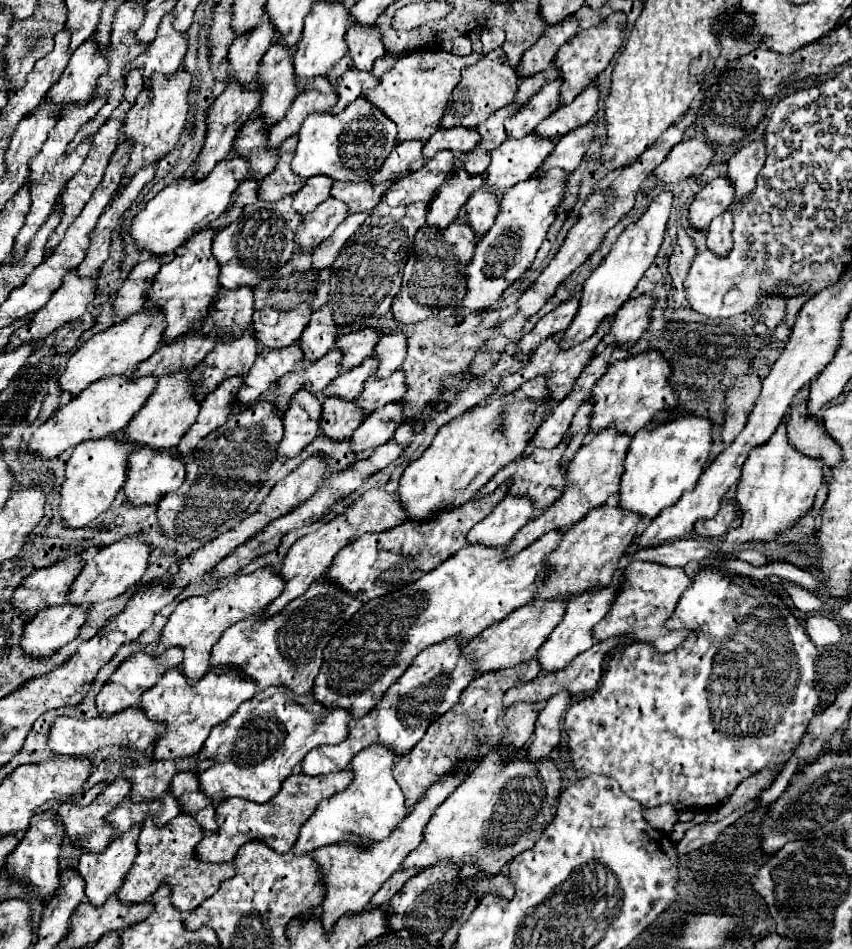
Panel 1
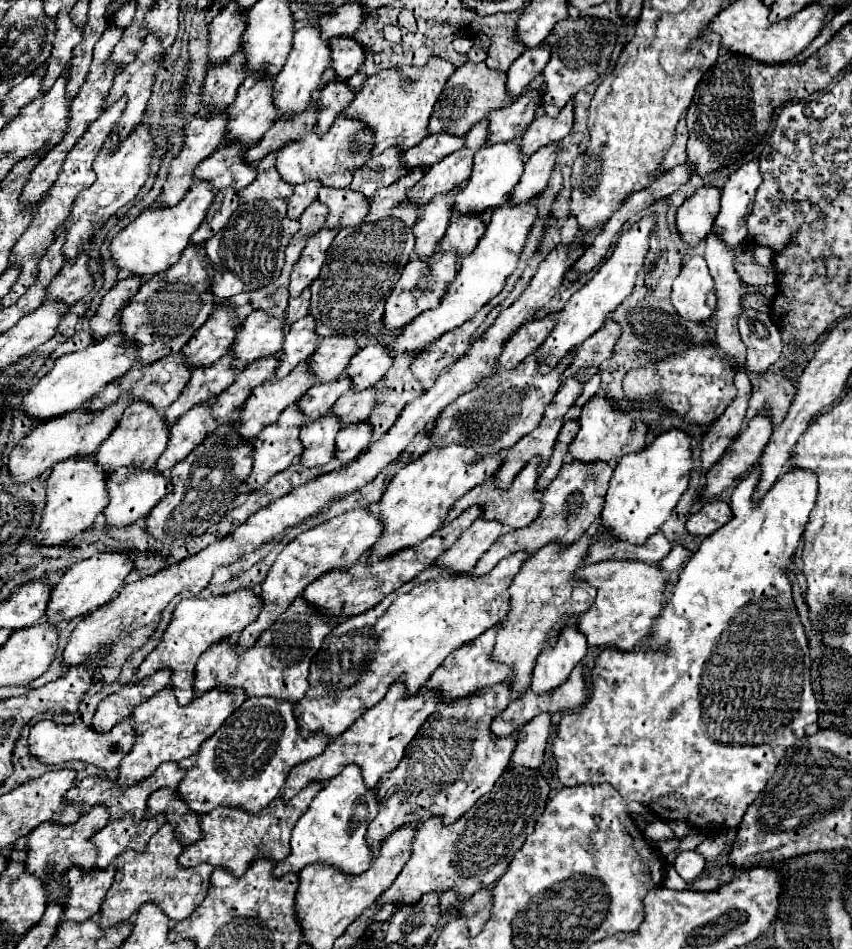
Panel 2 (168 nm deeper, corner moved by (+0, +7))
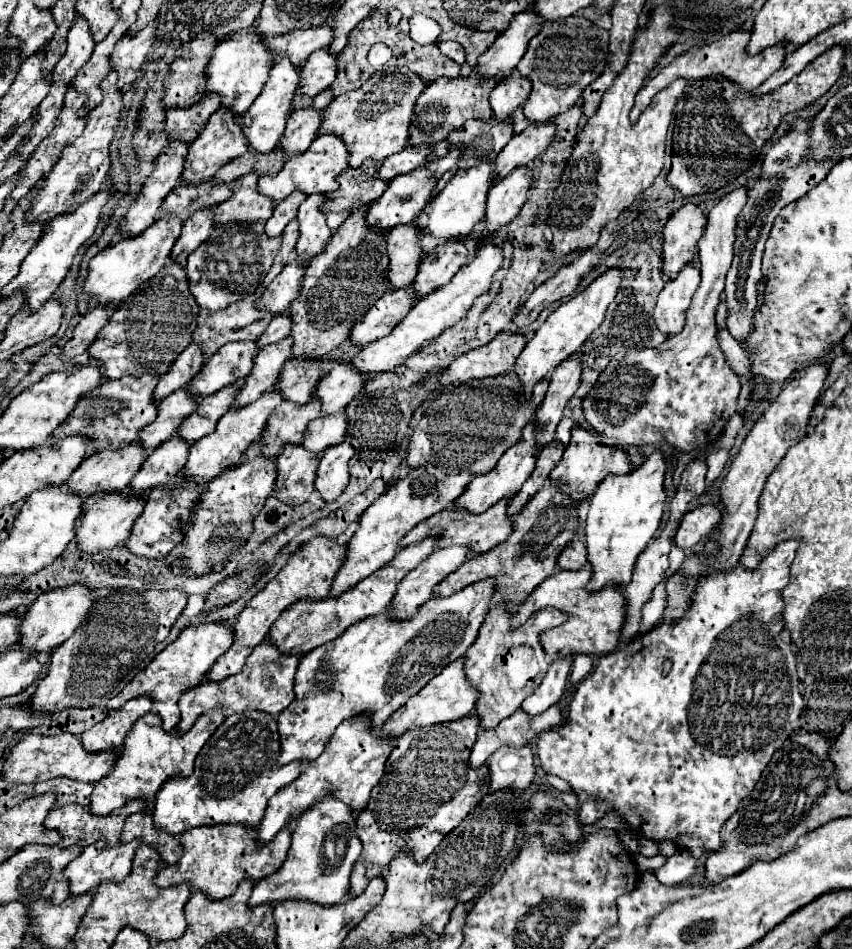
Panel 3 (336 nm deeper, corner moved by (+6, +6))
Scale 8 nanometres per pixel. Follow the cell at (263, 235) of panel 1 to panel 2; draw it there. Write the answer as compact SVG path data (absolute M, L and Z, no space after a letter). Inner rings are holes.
M272 199L270 203L240 203L226 227L204 243L210 263L216 271L212 279L212 293L218 299L230 299L242 291L256 291L276 281L284 265L284 249L298 229L300 221L288 219L286 215L286 199Z

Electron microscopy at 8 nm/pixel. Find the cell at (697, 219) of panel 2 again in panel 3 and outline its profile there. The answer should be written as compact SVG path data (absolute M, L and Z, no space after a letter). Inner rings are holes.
M686 204L670 216L662 232L662 272L668 278L676 278L678 272L692 262L704 226L706 216L694 204Z

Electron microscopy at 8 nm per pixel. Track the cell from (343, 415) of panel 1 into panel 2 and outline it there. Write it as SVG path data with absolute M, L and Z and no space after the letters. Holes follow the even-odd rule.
M330 413L318 417L318 421L308 421L300 431L300 441L304 445L300 463L304 467L328 463L336 451L336 433L342 425L344 423L340 421L340 417L334 417Z

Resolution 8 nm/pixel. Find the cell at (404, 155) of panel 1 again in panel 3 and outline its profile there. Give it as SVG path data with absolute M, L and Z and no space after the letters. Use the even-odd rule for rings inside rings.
M366 160L360 168L346 168L344 174L338 176L338 190L328 194L328 200L322 204L322 212L344 212L350 214L352 210L374 202L374 198L382 196L388 182L378 180L376 176L376 162Z

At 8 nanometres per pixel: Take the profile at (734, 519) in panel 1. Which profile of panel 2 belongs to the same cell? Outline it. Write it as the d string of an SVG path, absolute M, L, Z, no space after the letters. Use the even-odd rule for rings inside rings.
M708 501L686 521L690 535L712 535L732 519L732 509L724 501Z

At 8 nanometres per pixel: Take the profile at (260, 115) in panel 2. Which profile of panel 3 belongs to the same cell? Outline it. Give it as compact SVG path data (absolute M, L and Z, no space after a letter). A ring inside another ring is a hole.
M220 108L216 110L208 124L200 130L198 138L192 142L192 146L188 148L188 154L186 154L186 162L184 162L184 172L182 172L182 182L188 184L198 184L198 182L206 182L214 176L214 172L218 168L222 168L226 162L234 160L234 158L240 158L248 146L246 146L246 138L244 134L240 132L240 122L238 122L238 116L230 114L226 108Z

